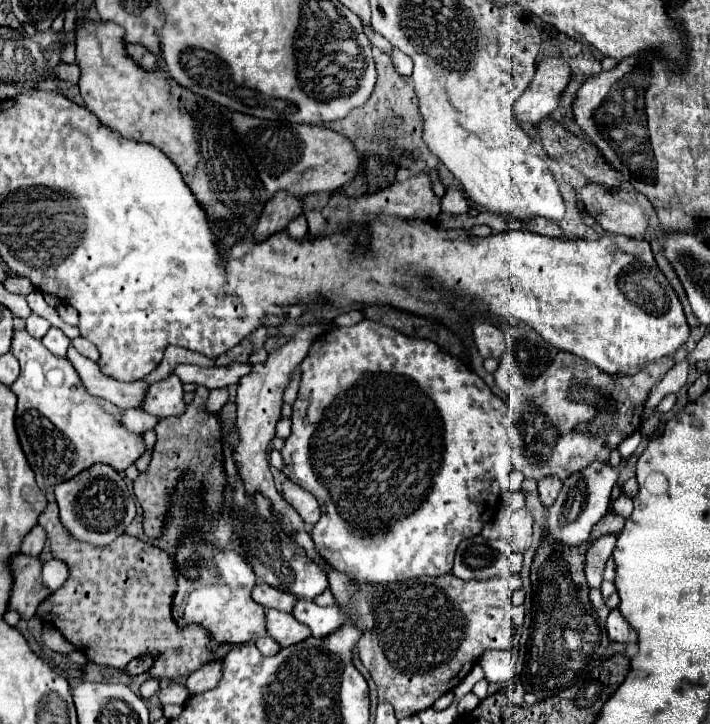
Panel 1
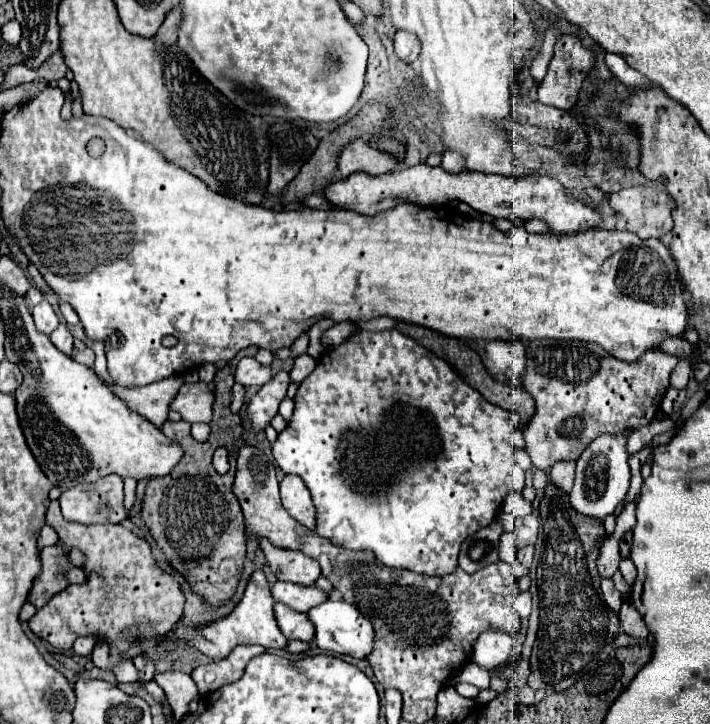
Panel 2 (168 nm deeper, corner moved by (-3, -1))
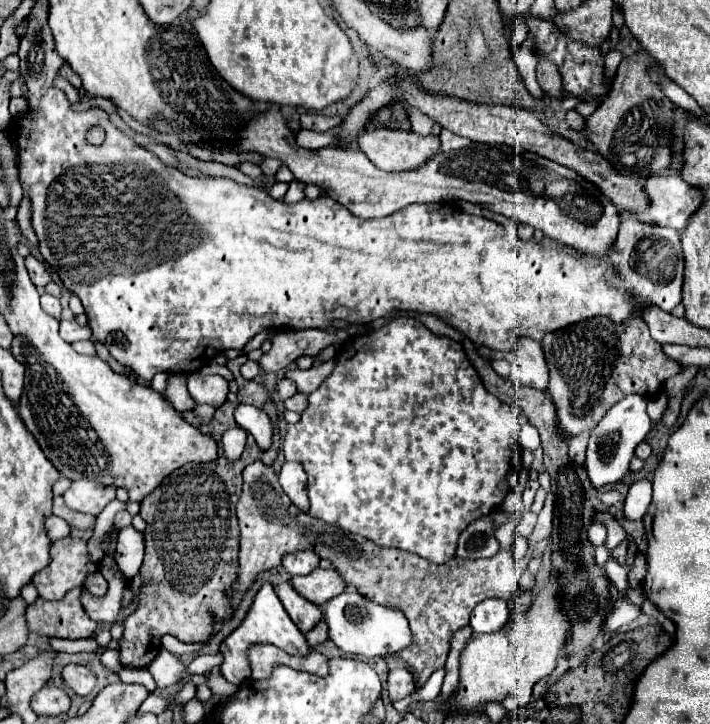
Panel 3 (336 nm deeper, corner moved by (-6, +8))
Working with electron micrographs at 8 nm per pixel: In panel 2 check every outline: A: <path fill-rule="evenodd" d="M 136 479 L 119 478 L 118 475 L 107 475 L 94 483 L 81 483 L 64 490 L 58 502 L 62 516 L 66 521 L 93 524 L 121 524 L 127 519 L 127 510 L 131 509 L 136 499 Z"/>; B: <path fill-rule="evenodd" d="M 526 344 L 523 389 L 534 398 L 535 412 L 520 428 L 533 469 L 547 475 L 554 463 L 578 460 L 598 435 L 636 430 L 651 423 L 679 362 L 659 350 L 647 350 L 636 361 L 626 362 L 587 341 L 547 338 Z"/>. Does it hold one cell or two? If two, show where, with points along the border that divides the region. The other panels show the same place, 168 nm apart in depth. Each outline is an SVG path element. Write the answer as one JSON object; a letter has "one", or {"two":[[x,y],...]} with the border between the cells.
{"A":{"two":[[123,478],[122,503],[127,509]]},"B":"one"}

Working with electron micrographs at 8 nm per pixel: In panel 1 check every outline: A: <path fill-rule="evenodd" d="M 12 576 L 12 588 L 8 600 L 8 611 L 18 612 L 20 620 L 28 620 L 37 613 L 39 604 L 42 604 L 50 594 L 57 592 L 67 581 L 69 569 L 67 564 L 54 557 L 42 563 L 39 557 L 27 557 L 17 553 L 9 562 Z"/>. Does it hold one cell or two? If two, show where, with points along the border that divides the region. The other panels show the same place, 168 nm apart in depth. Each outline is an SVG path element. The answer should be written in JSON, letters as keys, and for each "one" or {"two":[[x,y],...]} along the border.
{"A":{"two":[[42,563],[42,584],[50,593]]}}

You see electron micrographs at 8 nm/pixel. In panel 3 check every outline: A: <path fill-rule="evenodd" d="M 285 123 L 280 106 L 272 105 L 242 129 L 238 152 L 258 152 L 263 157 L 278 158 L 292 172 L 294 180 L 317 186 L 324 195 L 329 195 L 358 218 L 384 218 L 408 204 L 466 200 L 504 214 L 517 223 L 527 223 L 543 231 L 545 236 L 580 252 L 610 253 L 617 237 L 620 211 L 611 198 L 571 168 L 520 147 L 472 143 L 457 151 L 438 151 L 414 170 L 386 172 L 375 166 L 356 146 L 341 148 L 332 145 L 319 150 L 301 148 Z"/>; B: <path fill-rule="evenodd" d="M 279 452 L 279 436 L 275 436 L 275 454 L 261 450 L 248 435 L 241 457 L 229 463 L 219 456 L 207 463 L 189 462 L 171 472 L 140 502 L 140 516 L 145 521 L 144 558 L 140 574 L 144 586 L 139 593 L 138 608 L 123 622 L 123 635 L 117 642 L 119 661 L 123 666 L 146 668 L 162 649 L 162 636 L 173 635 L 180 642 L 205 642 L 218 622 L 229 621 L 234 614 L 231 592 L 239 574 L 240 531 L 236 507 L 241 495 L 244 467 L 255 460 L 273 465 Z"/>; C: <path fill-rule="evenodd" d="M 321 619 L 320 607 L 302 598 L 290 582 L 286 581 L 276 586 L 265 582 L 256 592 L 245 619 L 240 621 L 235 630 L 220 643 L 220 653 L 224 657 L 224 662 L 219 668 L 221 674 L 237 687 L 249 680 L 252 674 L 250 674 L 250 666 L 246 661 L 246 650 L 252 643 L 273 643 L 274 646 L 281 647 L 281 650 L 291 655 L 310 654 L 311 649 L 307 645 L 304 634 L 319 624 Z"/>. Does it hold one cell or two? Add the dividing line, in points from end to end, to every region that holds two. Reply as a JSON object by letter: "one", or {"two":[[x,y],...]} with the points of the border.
{"A":"one","B":"one","C":{"two":[[275,586],[273,589],[288,617],[303,634]]}}

